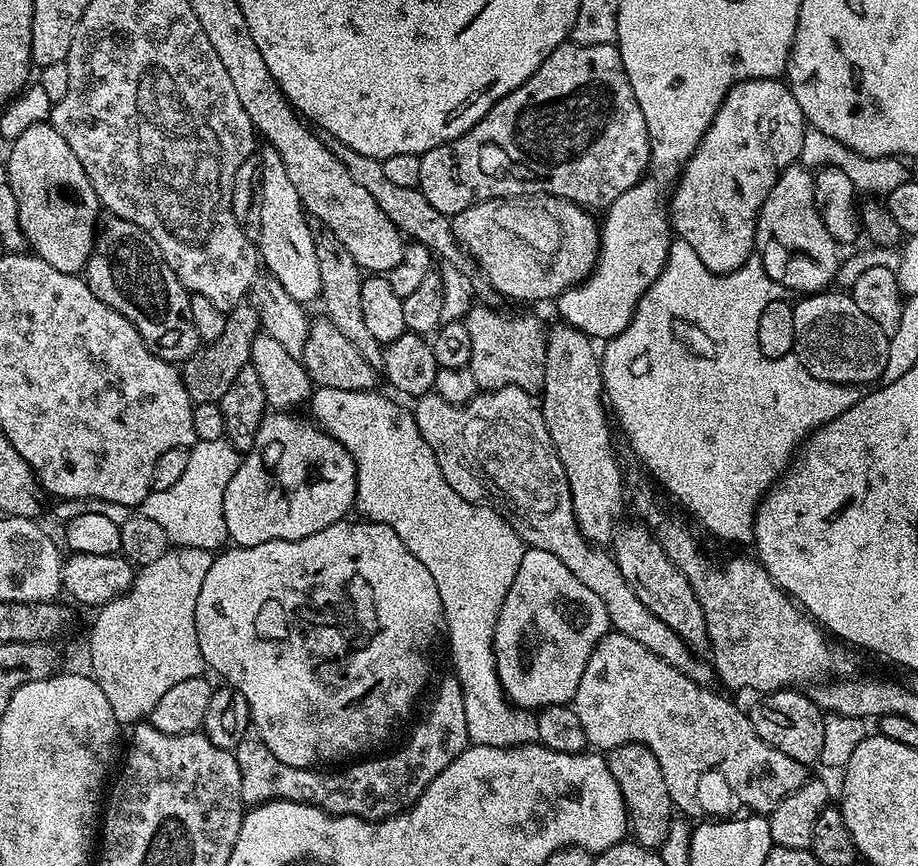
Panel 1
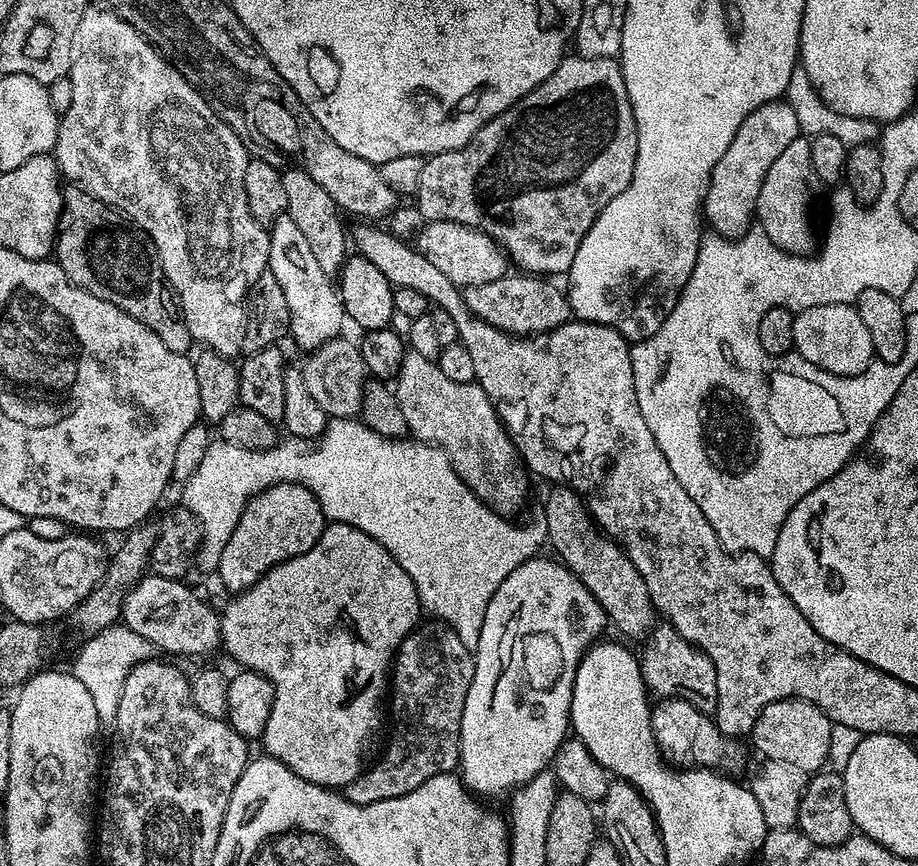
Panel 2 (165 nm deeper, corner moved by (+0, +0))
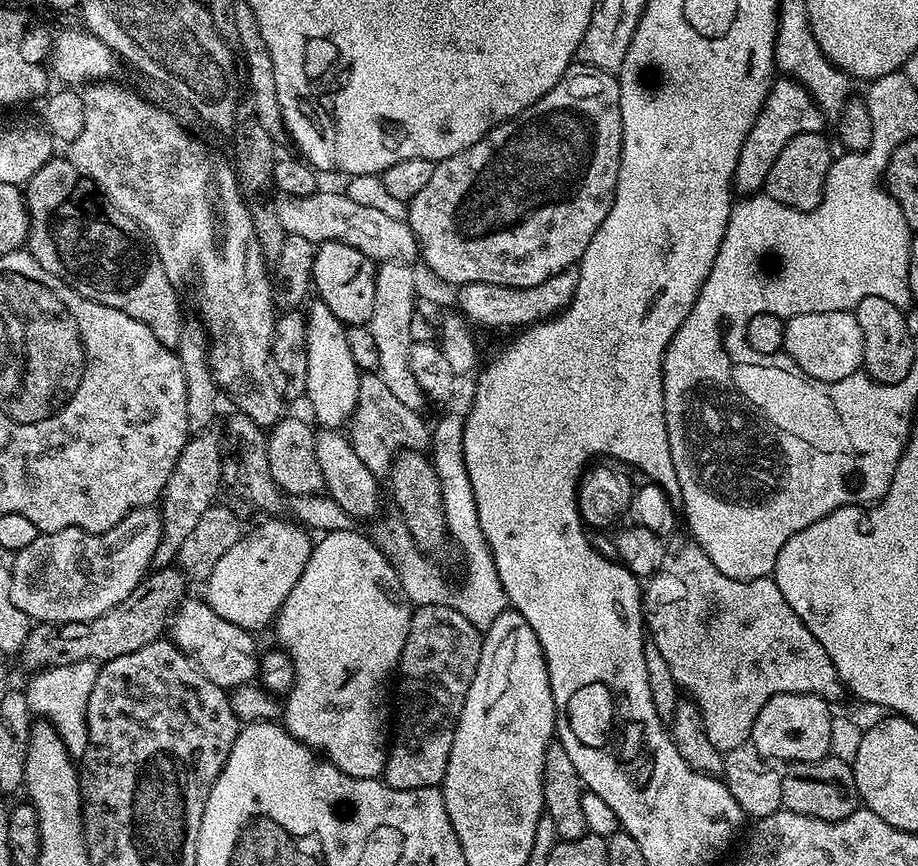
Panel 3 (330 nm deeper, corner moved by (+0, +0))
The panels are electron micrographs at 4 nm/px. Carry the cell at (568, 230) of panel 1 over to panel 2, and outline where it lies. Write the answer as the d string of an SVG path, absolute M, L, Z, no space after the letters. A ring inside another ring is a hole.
M434 220L425 223L414 236L414 247L461 289L478 286L482 282L494 282L506 272L505 249L485 232L458 222Z

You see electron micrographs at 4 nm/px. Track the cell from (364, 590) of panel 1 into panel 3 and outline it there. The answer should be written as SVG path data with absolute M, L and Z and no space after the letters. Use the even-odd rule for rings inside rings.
M347 527L340 528L337 532L325 532L319 537L320 540L317 539L313 543L312 553L306 562L306 570L302 570L302 578L298 578L294 590L290 590L290 594L286 594L286 600L282 602L276 615L274 621L275 643L283 648L284 653L294 662L294 686L283 701L282 723L295 740L302 742L323 759L328 760L338 770L342 770L342 774L350 774L354 778L375 780L383 777L390 747L390 704L388 708L388 696L380 687L387 682L391 672L393 675L394 669L400 663L402 646L406 646L406 634L410 630L413 609L410 607L409 601L401 595L400 579L396 577L396 570L392 567L392 563L384 557L375 539L368 537L367 540L362 533L352 531L351 527Z

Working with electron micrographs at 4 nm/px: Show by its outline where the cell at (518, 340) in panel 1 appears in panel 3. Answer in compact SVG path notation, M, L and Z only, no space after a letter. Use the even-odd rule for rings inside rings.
M573 266L564 272L546 278L546 282L538 282L538 286L511 288L490 282L462 284L455 289L456 304L460 307L457 309L459 315L473 325L485 324L488 328L516 328L512 330L520 330L525 326L539 324L542 320L550 320L553 316L558 316L565 311L574 298L579 277L579 267Z

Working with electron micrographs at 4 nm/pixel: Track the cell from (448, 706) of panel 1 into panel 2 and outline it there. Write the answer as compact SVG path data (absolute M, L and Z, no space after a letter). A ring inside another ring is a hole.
M443 622L424 623L417 623L396 650L394 667L390 672L392 720L396 723L392 736L396 741L385 750L384 757L376 765L373 763L350 786L350 799L355 804L369 804L410 794L410 790L422 786L422 782L443 772L452 772L460 763L460 723L466 694L474 678L476 658L473 649L462 646L462 638L454 634L450 625Z

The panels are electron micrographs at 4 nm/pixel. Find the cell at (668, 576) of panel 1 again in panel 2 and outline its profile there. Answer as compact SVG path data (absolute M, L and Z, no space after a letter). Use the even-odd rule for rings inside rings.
M667 622L657 623L646 641L646 647L648 649L644 656L642 652L639 657L640 672L653 697L685 700L700 712L715 713L718 702L718 674L714 670L714 662L710 662L705 652L692 647Z

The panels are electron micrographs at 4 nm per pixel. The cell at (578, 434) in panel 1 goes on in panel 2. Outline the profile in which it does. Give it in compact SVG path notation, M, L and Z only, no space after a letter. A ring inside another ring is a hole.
M556 486L552 490L544 504L542 524L546 529L547 543L552 543L553 550L557 552L553 553L564 567L588 587L590 594L594 594L602 606L607 623L611 627L613 624L625 636L625 641L647 641L658 623L658 613L652 606L646 582L642 582L642 574L638 574L638 566L630 562L630 558L615 540L597 531L585 501L580 501L572 493L575 491L571 487Z

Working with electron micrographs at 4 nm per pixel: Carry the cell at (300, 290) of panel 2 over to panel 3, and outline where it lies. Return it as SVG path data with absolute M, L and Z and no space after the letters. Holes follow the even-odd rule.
M319 302L310 304L306 308L306 400L312 403L317 425L340 430L352 419L352 411L356 408L360 393L362 373L350 354L343 322L330 314L330 306Z

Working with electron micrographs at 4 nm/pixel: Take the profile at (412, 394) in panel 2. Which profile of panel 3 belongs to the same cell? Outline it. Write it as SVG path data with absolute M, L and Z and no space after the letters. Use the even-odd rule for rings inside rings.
M384 262L377 267L376 285L374 286L374 314L367 322L367 328L374 334L374 346L378 346L378 374L386 387L394 393L394 398L402 402L402 406L423 409L426 403L424 392L414 378L414 370L410 366L410 318L416 314L416 276L412 273L412 264Z

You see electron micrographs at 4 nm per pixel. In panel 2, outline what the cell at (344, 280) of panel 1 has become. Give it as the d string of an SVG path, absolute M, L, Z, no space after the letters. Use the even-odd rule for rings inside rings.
M302 166L284 168L282 172L282 187L286 189L286 206L284 211L298 226L298 230L306 237L318 266L329 278L335 277L344 266L344 261L350 255L350 236L344 233L342 213L336 207L334 198L314 182L314 178Z

